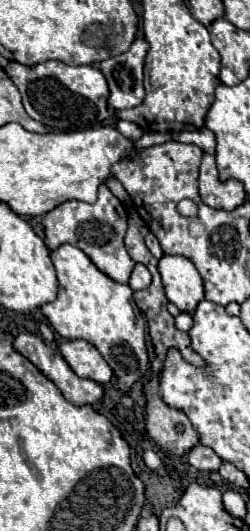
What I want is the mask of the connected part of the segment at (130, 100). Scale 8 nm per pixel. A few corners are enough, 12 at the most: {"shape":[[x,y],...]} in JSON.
{"shape":[[135,39],[127,53],[99,63],[111,91],[109,107],[143,101],[149,45]]}

